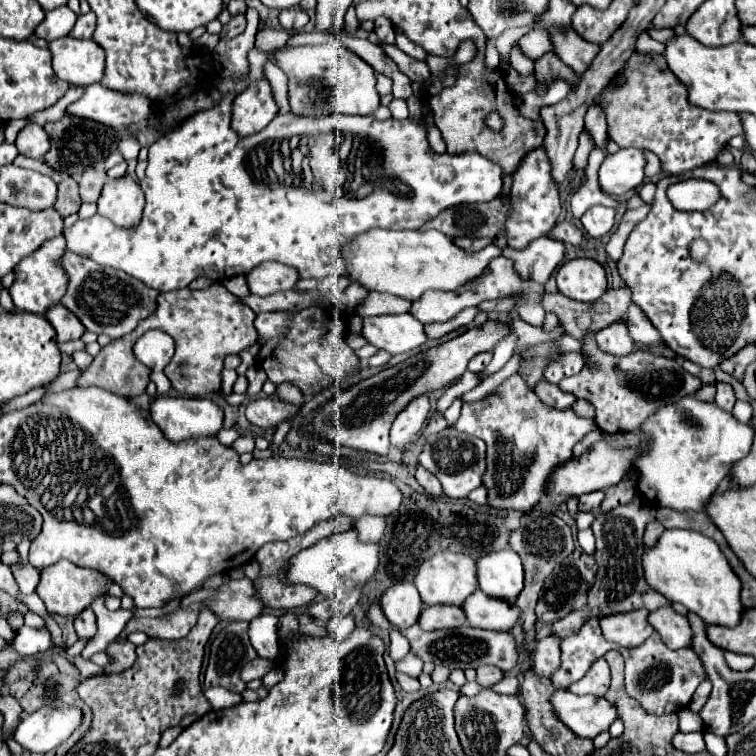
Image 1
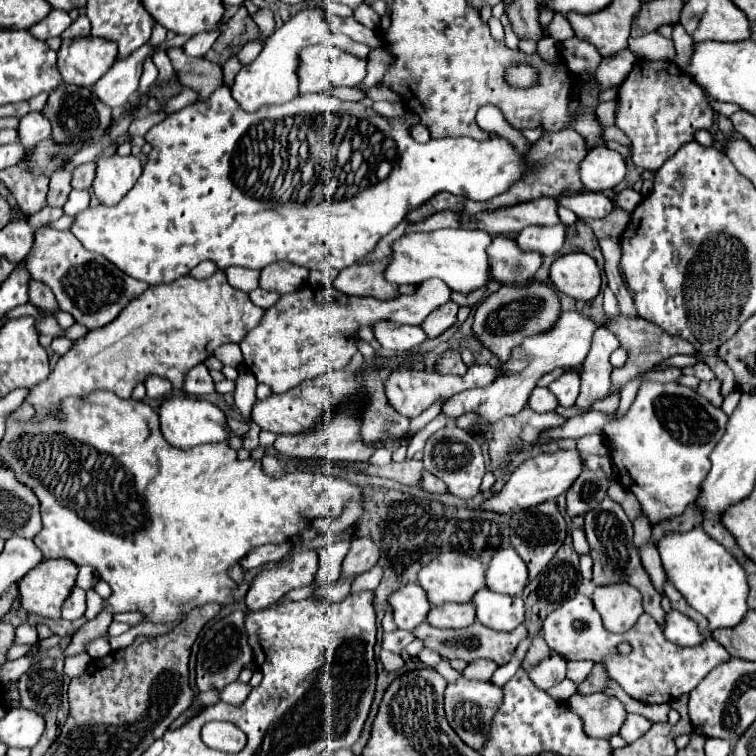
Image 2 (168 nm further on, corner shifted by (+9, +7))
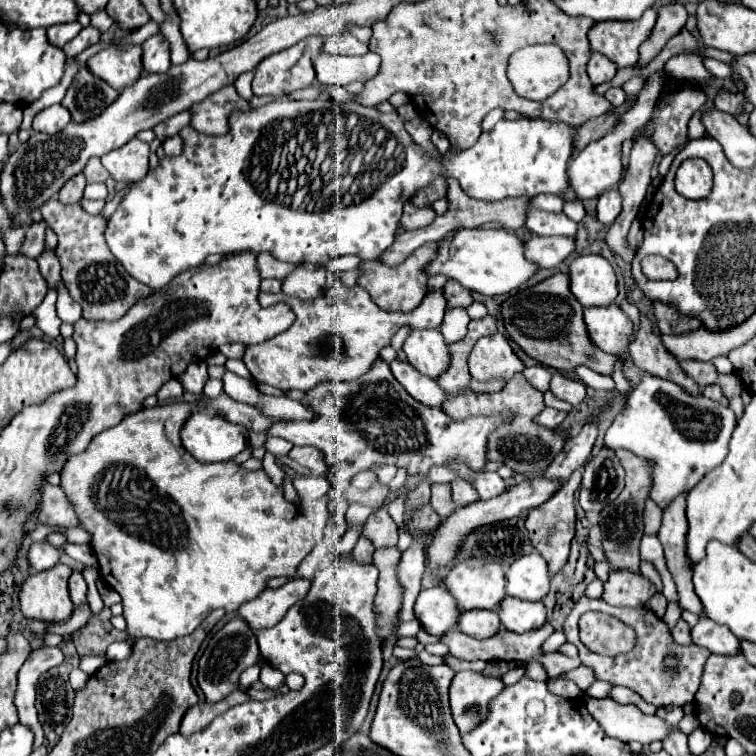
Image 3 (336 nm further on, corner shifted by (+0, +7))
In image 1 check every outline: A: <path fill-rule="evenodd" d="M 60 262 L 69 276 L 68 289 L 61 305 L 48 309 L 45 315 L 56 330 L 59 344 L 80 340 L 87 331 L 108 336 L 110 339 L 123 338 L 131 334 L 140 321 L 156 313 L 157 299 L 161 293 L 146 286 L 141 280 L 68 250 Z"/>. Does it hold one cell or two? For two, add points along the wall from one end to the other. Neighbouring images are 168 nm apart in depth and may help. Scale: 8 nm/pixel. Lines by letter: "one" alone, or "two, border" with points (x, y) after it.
A: two, border (61, 305), (67, 307), (75, 315), (86, 331)

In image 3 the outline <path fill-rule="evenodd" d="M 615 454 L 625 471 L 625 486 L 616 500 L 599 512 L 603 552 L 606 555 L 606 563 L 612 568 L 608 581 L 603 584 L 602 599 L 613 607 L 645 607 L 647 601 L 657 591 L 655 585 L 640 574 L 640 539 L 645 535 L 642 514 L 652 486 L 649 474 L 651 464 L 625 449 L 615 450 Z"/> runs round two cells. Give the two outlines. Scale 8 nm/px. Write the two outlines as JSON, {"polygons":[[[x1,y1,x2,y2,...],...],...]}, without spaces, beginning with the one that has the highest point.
{"polygons":[[[625,449,615,450,615,454,618,456,618,460,620,460,620,466,625,471,625,486,616,500,613,503,609,503,607,507,604,507,599,512,599,526,602,529,602,545,604,546,603,552,606,555,606,563,613,570,626,570,640,574,640,539,645,535,642,514,645,502,649,500,652,486,649,474,651,464]],[[611,570,608,581,603,585,602,599,620,608,645,607,647,601,657,591,644,575,626,570]]]}

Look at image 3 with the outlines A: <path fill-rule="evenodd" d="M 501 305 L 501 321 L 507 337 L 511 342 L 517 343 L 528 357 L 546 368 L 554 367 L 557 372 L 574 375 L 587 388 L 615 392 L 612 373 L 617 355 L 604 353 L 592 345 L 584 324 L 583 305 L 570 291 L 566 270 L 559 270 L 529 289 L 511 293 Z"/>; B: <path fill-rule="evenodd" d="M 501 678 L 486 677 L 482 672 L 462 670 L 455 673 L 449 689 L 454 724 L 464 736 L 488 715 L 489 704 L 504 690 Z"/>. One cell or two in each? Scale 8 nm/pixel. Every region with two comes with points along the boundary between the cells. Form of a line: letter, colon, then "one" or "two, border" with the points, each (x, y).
A: two, border (574, 374), (572, 372), (574, 369), (578, 365), (584, 364), (597, 372), (611, 376)
B: one

